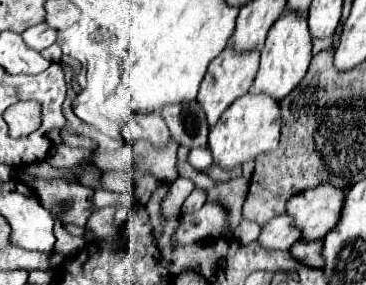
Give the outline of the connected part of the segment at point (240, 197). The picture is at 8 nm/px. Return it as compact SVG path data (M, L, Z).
M178 163L178 175L188 177L196 183L196 187L204 189L208 193L208 201L218 201L228 209L230 215L230 231L224 237L232 237L234 229L238 227L240 219L242 219L242 203L246 199L248 193L248 179L246 177L234 177L230 181L218 183L214 179L210 179L206 173L196 171L192 165L188 163Z

